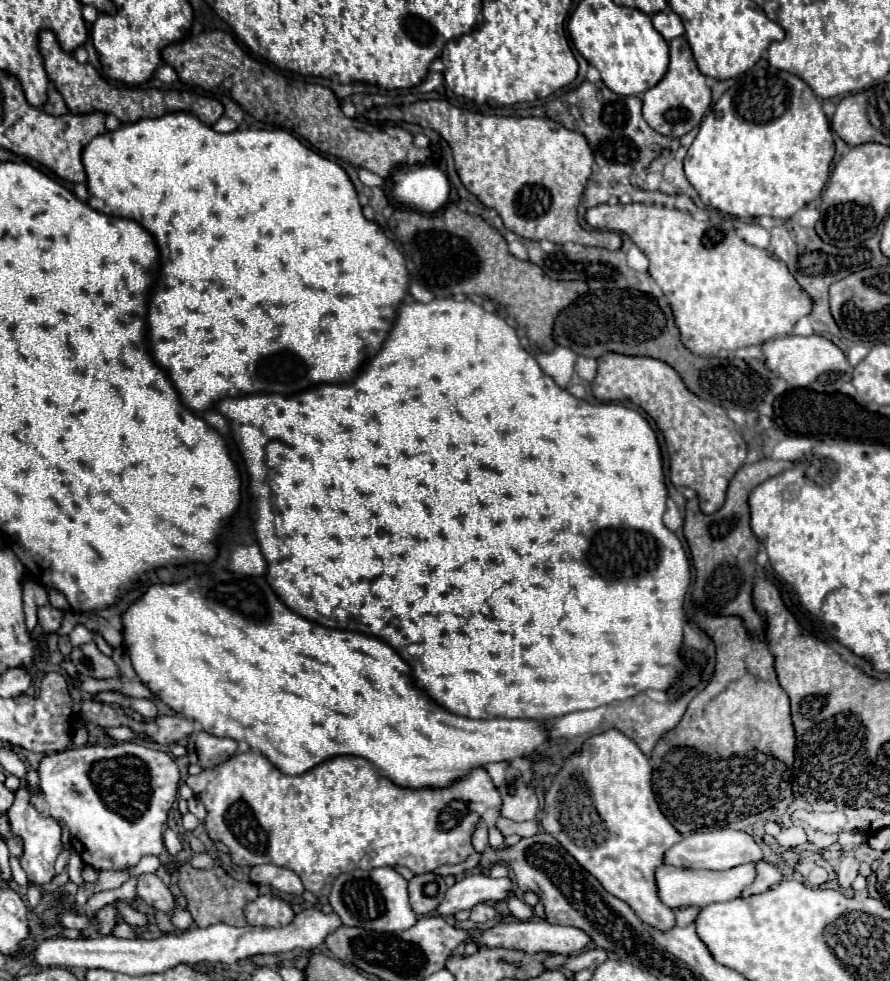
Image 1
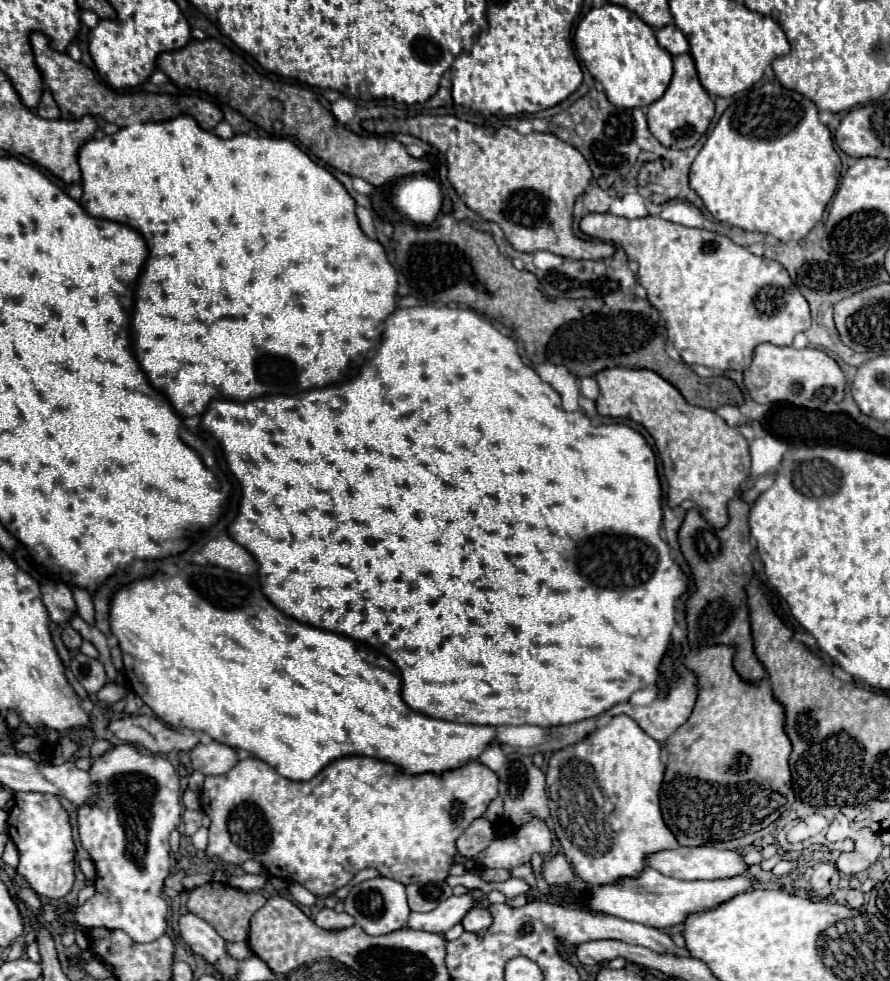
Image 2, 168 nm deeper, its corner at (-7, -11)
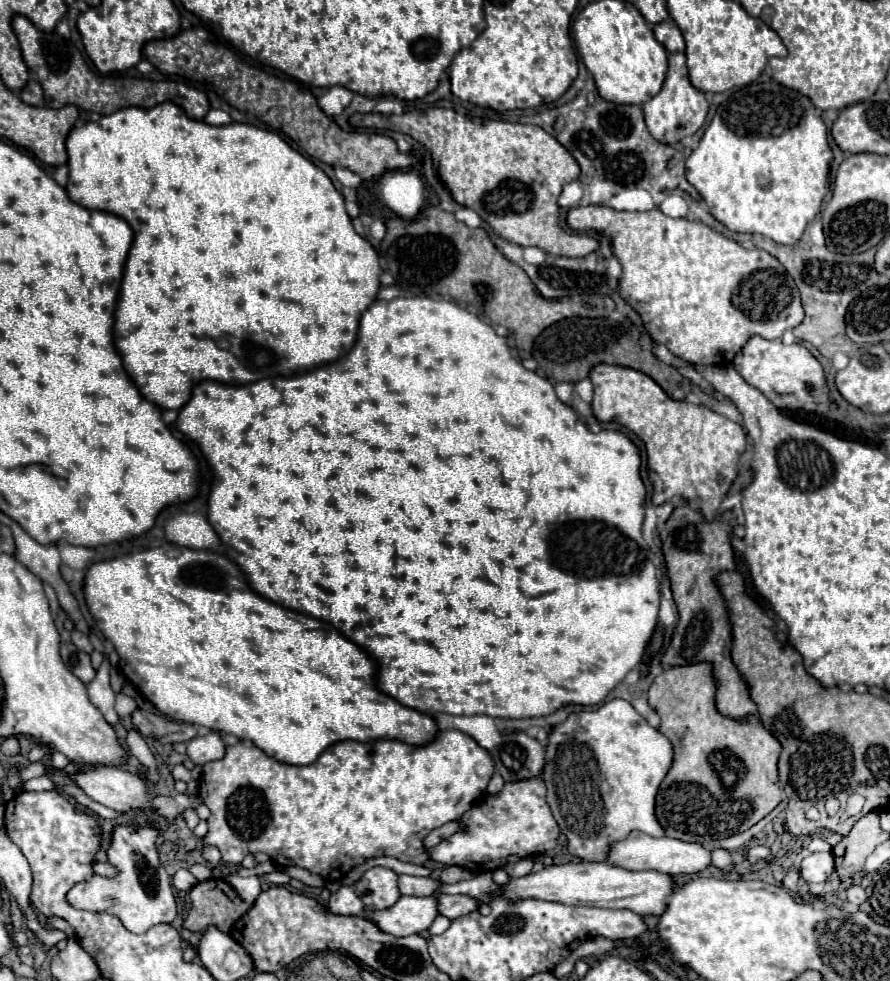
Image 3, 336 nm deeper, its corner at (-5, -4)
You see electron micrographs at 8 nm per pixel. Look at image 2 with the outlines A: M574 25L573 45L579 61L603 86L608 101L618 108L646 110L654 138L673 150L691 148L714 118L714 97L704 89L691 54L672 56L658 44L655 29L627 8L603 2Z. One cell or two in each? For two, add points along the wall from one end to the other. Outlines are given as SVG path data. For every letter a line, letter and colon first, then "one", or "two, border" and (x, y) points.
A: two, border (673, 57), (672, 75), (667, 87), (662, 95), (645, 109)

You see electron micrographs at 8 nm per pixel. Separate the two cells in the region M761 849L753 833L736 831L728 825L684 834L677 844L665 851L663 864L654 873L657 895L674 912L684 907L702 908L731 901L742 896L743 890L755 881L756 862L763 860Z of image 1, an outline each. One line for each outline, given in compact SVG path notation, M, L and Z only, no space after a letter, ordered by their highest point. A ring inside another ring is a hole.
M723 825L722 828L702 828L684 834L682 839L663 854L663 864L688 869L726 870L763 860L762 848L753 833L743 832Z
M756 862L726 870L698 870L661 864L657 867L654 876L659 899L667 905L667 908L675 912L684 907L702 908L705 905L731 901L742 896L743 890L746 890L756 879Z

